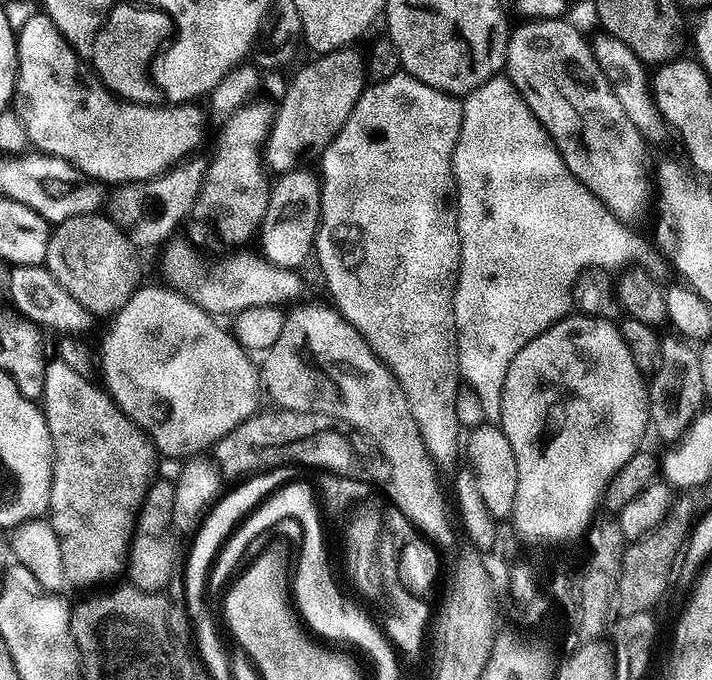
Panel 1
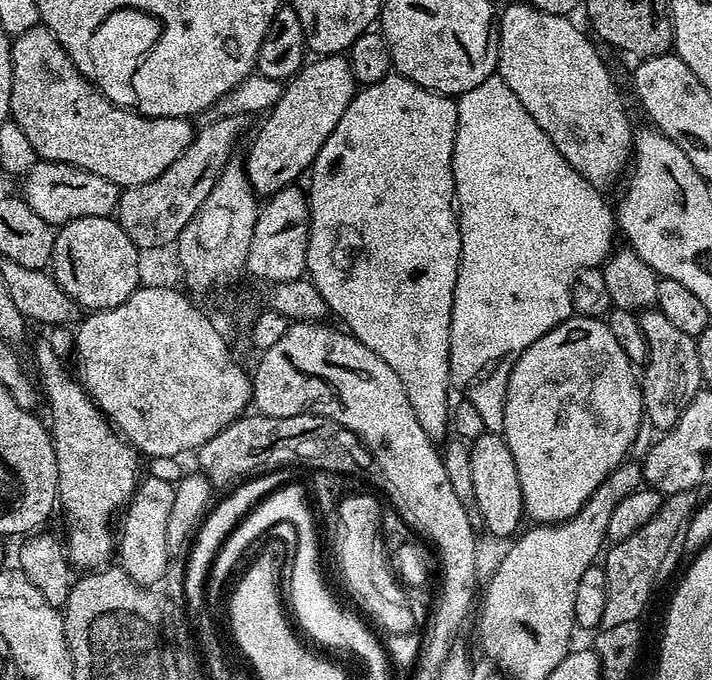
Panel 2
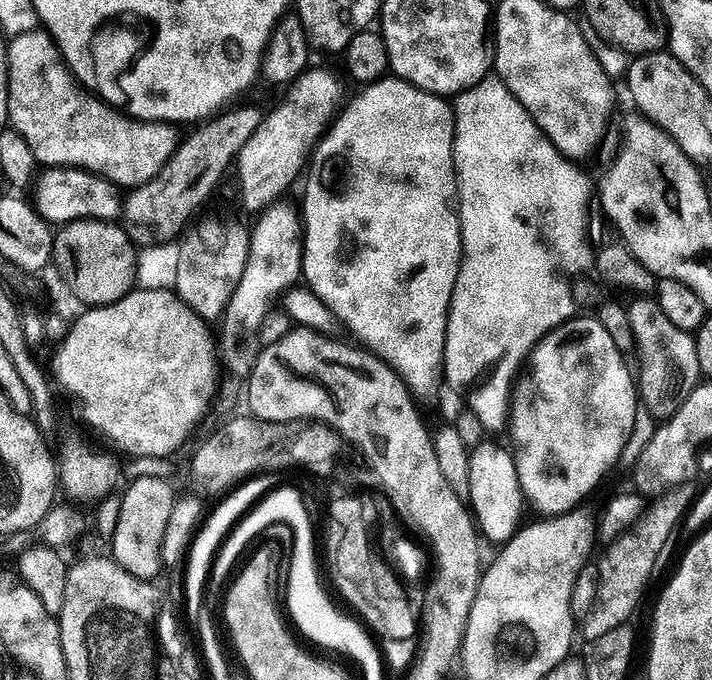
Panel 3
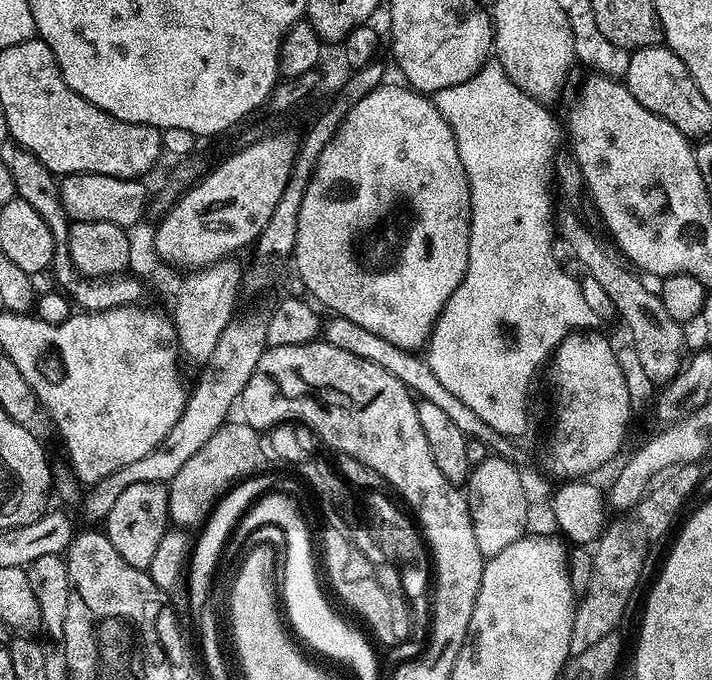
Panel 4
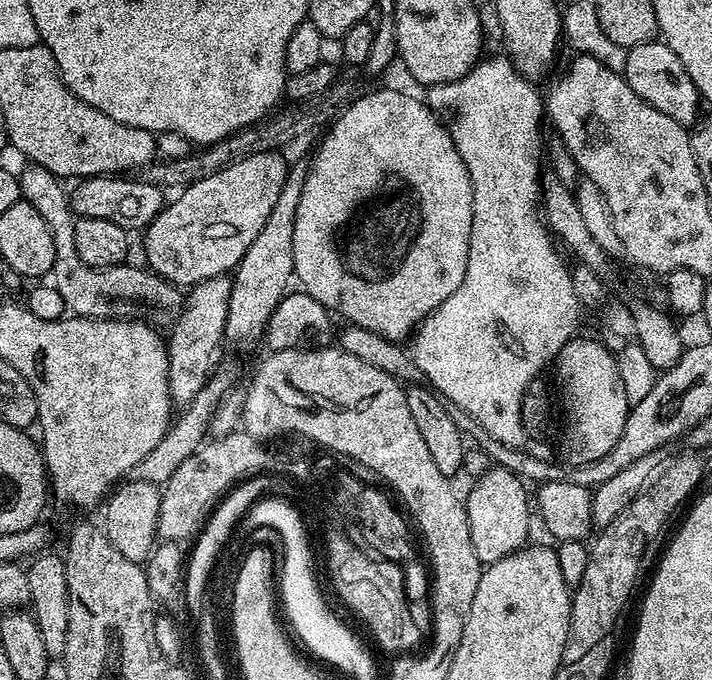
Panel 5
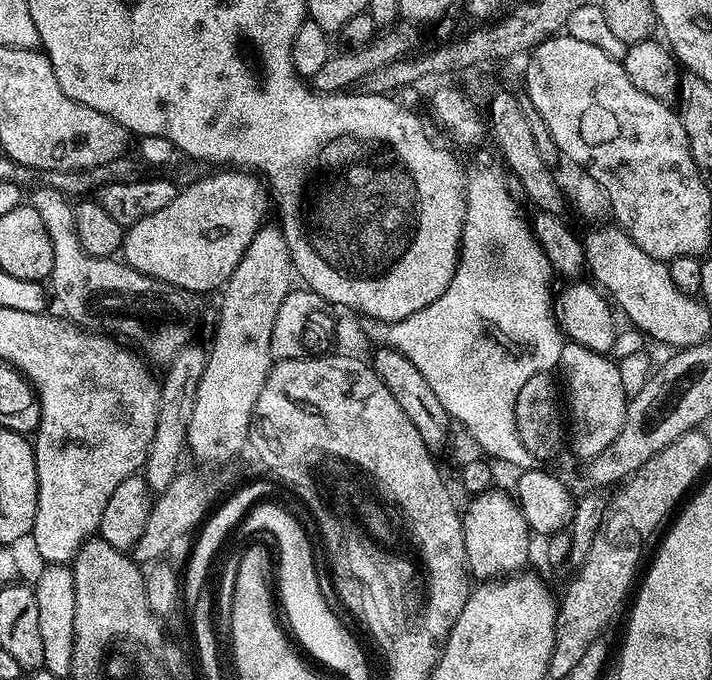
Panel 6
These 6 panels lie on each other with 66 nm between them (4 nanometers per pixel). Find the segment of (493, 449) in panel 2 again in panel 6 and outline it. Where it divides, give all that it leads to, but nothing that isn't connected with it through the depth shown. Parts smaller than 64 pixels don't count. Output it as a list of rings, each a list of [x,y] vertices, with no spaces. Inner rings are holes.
[[[489,490],[477,492],[462,512],[468,567],[476,578],[496,578],[505,570],[520,570],[528,560],[530,529],[520,505],[511,495]],[[524,564],[524,565],[523,565]],[[503,568],[508,568],[504,569]],[[501,571],[501,572],[500,572]]]

